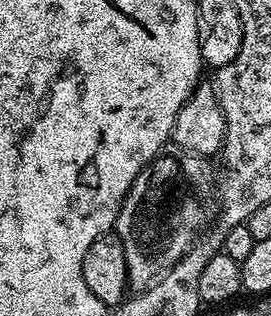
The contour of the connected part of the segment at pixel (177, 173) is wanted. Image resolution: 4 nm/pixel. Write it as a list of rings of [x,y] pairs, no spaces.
[[[181,151],[163,152],[132,183],[114,221],[113,232],[124,247],[129,288],[141,291],[167,273],[215,224],[220,208],[211,162]]]

